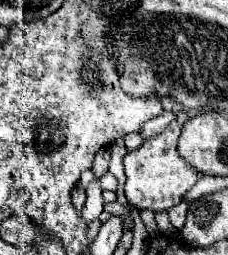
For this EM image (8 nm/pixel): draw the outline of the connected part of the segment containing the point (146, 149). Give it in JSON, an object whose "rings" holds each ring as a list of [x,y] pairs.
{"rings":[[[174,120],[166,126],[166,130],[150,140],[146,140],[138,150],[128,152],[124,156],[124,170],[126,170],[126,184],[124,184],[124,194],[128,202],[136,208],[148,208],[154,212],[160,210],[170,210],[182,198],[190,188],[198,182],[200,172],[194,166],[188,166],[176,152],[176,142],[180,136],[180,124]]]}

